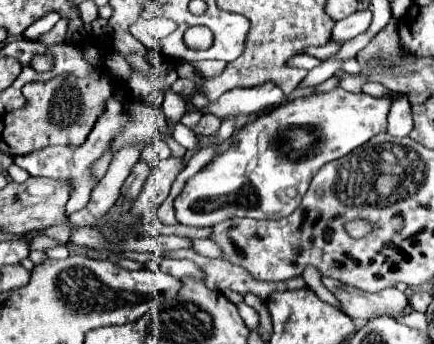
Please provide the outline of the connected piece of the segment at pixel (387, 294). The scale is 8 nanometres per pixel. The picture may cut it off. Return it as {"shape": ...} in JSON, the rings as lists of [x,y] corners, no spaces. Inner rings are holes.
{"shape":[[[323,277],[323,285],[339,299],[341,311],[353,317],[355,321],[361,321],[361,319],[367,321],[375,315],[397,315],[407,307],[405,293],[397,291],[395,287],[387,287],[379,293],[367,293],[327,277]]]}

